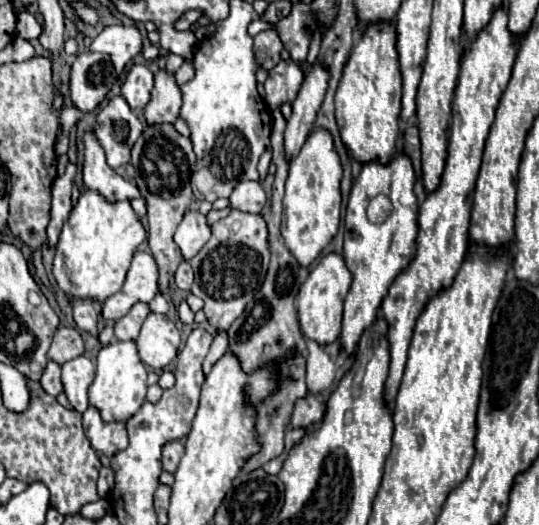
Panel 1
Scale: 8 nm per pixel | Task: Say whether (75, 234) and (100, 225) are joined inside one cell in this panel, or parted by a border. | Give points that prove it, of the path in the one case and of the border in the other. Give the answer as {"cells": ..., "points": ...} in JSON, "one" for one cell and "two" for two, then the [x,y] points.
{"cells":"one","points":[[94,219]]}

